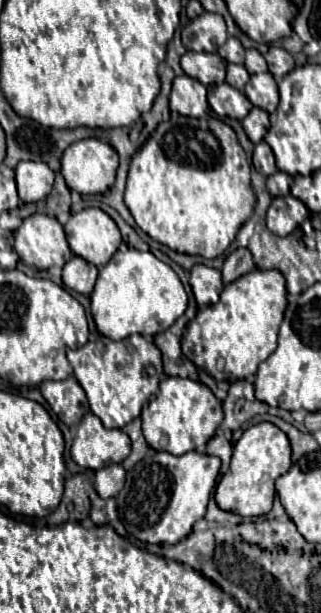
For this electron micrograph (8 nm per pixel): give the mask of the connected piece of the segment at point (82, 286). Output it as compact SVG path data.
M75 256L63 266L63 284L79 294L89 296L93 292L95 280L97 280L97 268L85 262L83 258Z

